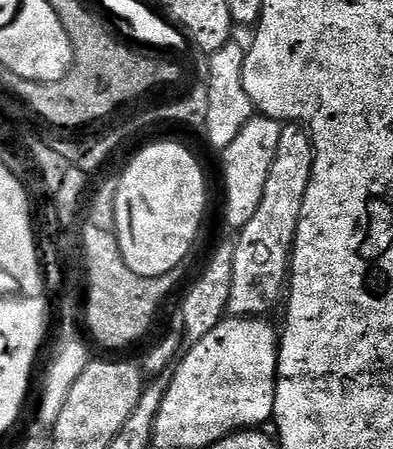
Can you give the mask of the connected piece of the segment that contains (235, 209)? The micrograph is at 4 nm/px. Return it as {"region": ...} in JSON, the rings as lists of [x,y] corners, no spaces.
{"region":[[[253,116],[234,136],[234,144],[230,144],[222,152],[224,158],[224,194],[228,203],[224,206],[224,214],[233,228],[245,226],[258,212],[258,204],[262,200],[262,188],[266,188],[266,176],[270,176],[270,164],[274,164],[274,152],[278,152],[278,136],[281,123],[273,118]]]}

